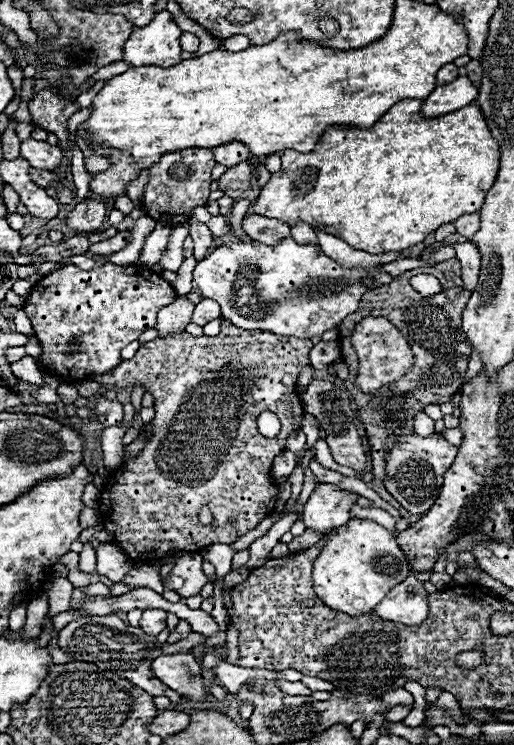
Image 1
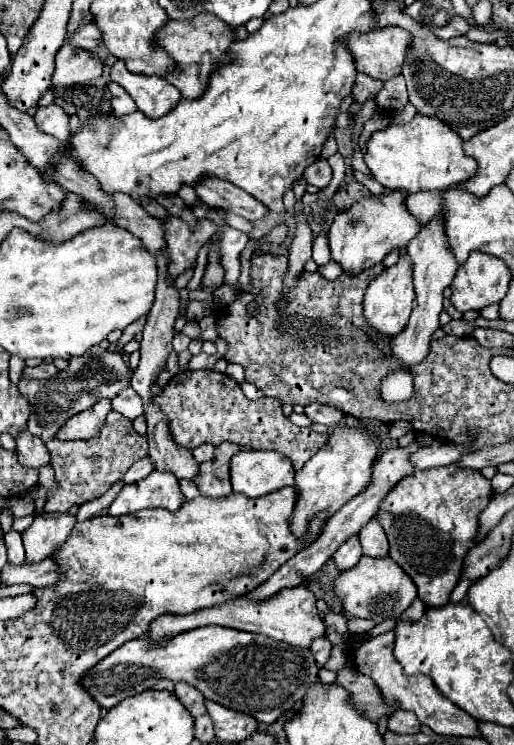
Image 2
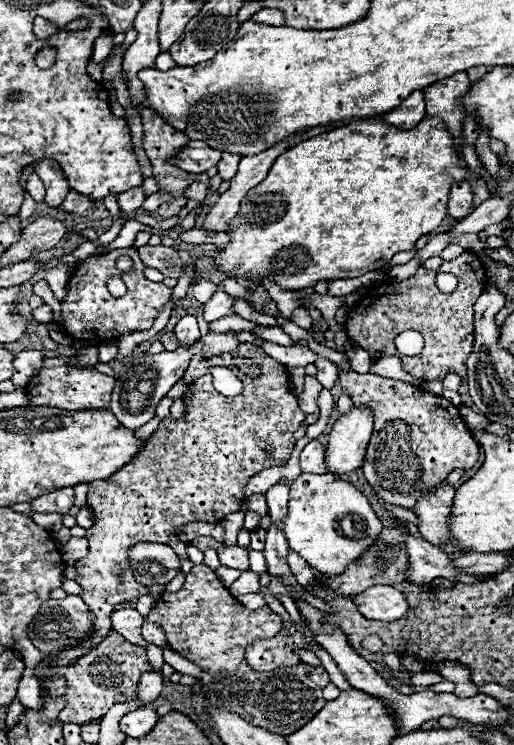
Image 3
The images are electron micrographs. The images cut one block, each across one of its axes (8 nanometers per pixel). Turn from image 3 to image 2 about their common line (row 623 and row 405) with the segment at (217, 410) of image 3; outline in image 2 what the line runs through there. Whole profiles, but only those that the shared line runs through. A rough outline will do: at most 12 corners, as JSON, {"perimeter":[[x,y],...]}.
{"perimeter":[[110,400],[70,418],[56,434],[60,440],[100,436]]}

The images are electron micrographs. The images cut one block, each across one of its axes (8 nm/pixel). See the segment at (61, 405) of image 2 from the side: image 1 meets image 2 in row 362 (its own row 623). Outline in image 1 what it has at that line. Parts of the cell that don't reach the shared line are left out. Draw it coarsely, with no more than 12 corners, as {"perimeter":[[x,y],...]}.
{"perimeter":[[118,614],[80,616],[58,632],[72,660],[120,674],[152,696],[160,644]]}

